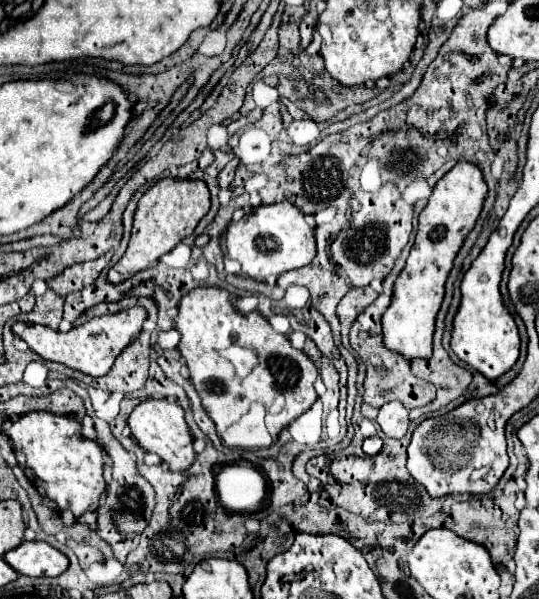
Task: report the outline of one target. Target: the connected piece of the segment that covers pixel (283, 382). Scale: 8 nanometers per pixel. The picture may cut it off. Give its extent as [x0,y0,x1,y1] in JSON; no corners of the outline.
[174,289,316,439]

